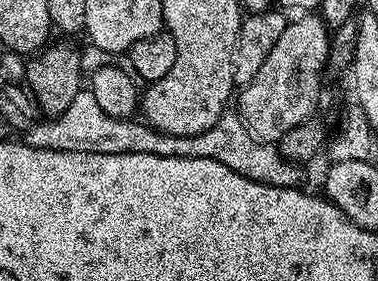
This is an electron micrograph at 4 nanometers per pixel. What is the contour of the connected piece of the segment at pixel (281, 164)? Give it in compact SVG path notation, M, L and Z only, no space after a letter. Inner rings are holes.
M81 90L76 94L68 108L56 118L43 119L27 131L24 140L32 147L50 151L93 152L96 155L154 155L165 158L214 159L224 164L230 171L244 176L253 182L267 183L270 186L299 189L306 174L299 163L281 157L275 143L259 140L244 125L239 115L232 110L222 114L212 128L196 136L172 136L161 133L152 126L138 120L118 120L106 115L94 94Z

